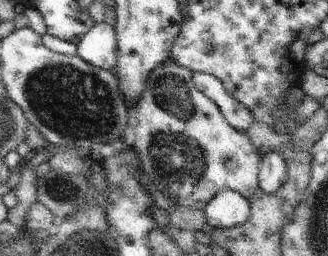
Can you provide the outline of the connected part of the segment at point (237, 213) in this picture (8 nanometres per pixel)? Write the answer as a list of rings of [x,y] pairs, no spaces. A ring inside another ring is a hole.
[[[223,191],[212,198],[203,211],[207,224],[213,229],[233,228],[244,225],[250,217],[250,204],[242,195],[233,191]]]

